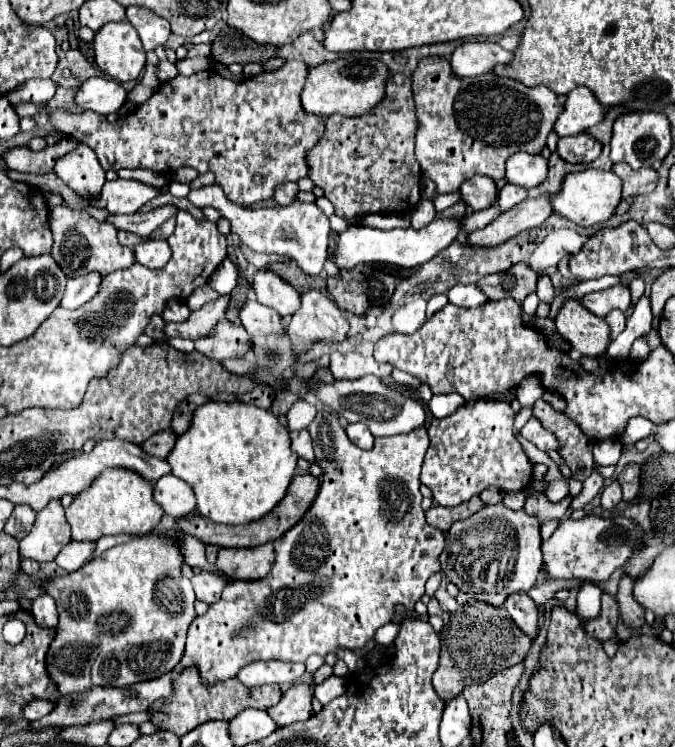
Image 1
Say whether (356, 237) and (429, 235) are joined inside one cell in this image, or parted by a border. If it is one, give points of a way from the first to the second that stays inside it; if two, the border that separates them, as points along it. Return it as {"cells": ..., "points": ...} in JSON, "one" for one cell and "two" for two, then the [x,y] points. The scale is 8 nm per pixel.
{"cells":"one","points":[[393,243]]}

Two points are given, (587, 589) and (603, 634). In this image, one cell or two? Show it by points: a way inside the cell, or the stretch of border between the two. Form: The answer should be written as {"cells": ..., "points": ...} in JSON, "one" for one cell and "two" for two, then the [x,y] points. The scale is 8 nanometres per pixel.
{"cells":"two","points":[[583,621],[592,618],[597,618],[600,615],[601,597],[604,593]]}

